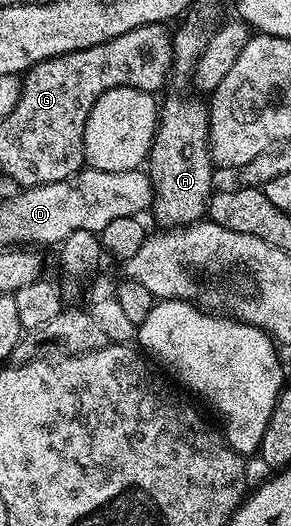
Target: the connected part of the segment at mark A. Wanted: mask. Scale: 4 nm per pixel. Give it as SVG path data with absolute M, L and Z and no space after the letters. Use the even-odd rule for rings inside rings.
M174 91L166 100L161 100L158 127L150 146L148 174L154 185L152 212L162 229L199 222L207 214L210 197L216 191L216 168L210 155L210 108L205 98L191 91Z

